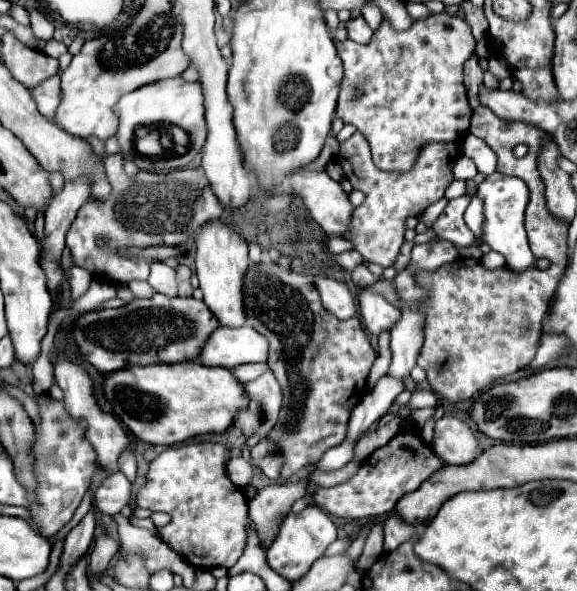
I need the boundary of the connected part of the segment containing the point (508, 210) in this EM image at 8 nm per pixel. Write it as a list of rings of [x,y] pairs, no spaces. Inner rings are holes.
[[[494,172],[486,176],[486,180],[478,186],[476,196],[484,202],[484,214],[486,214],[484,242],[506,258],[506,268],[514,272],[524,272],[532,268],[536,264],[536,258],[530,252],[526,230],[524,230],[524,210],[528,204],[528,186],[520,178]]]

